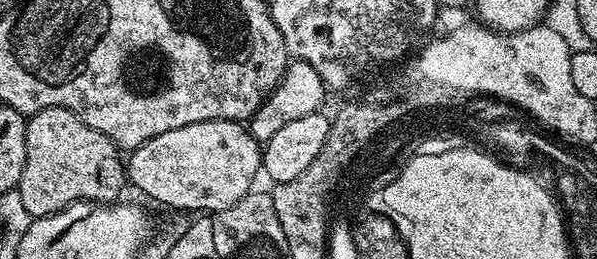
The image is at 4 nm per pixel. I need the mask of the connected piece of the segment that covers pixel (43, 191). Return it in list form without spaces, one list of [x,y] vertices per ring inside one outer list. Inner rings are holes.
[[[52,107],[33,114],[26,122],[26,158],[24,171],[18,180],[17,191],[24,202],[23,214],[31,218],[46,217],[50,213],[59,213],[78,201],[91,203],[114,203],[119,200],[122,188],[127,188],[127,170],[124,168],[120,150],[113,141],[109,141],[100,131],[88,127],[78,114]]]

